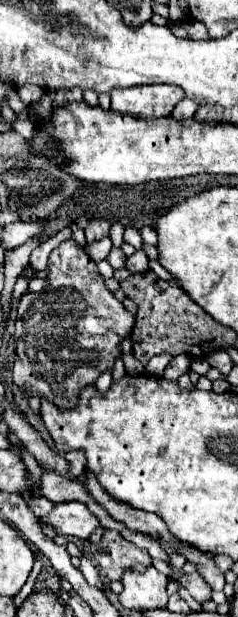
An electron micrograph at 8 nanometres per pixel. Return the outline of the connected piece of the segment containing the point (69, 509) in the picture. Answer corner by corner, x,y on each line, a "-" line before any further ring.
76,501
54,505
54,509
46,515
42,515
40,521
54,527
56,531
60,531
66,537
78,537
82,541
86,541
90,537
90,533
100,525
96,521
96,517
88,511
88,507
84,503
76,503

